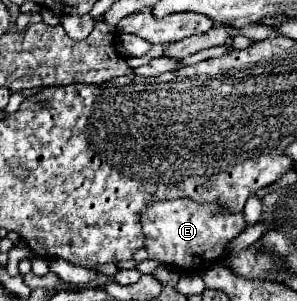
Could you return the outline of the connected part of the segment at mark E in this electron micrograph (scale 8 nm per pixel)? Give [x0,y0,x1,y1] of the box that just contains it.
[142,199,246,271]

